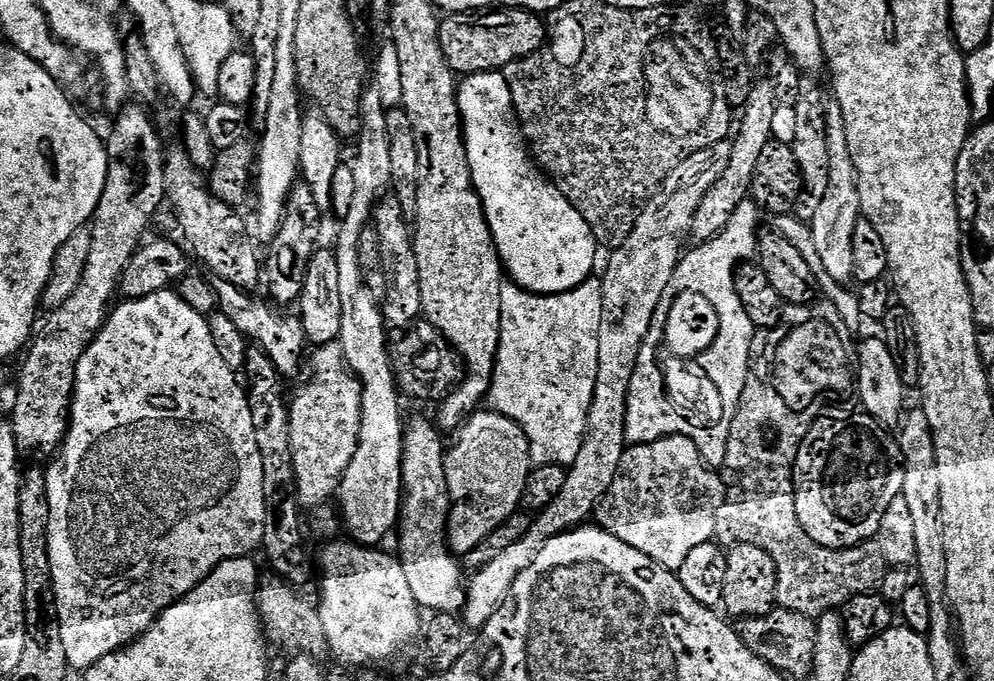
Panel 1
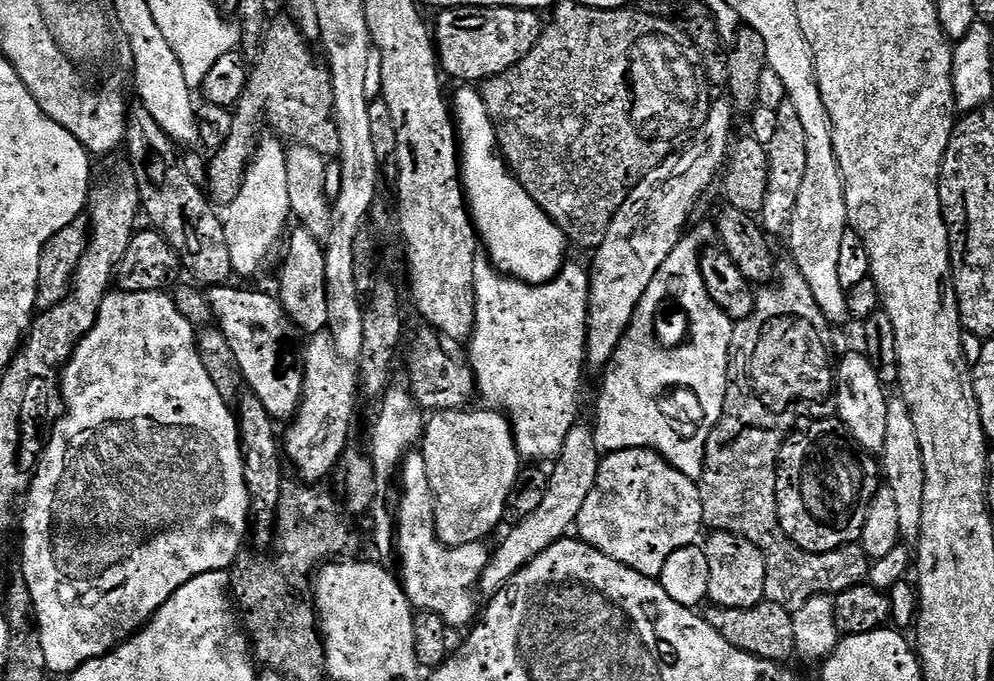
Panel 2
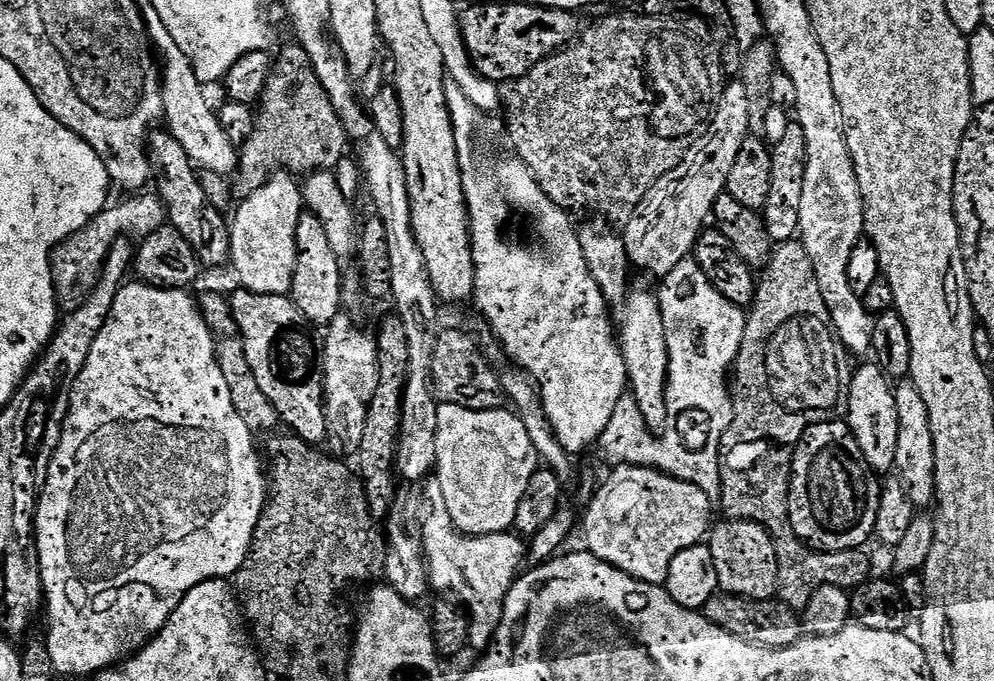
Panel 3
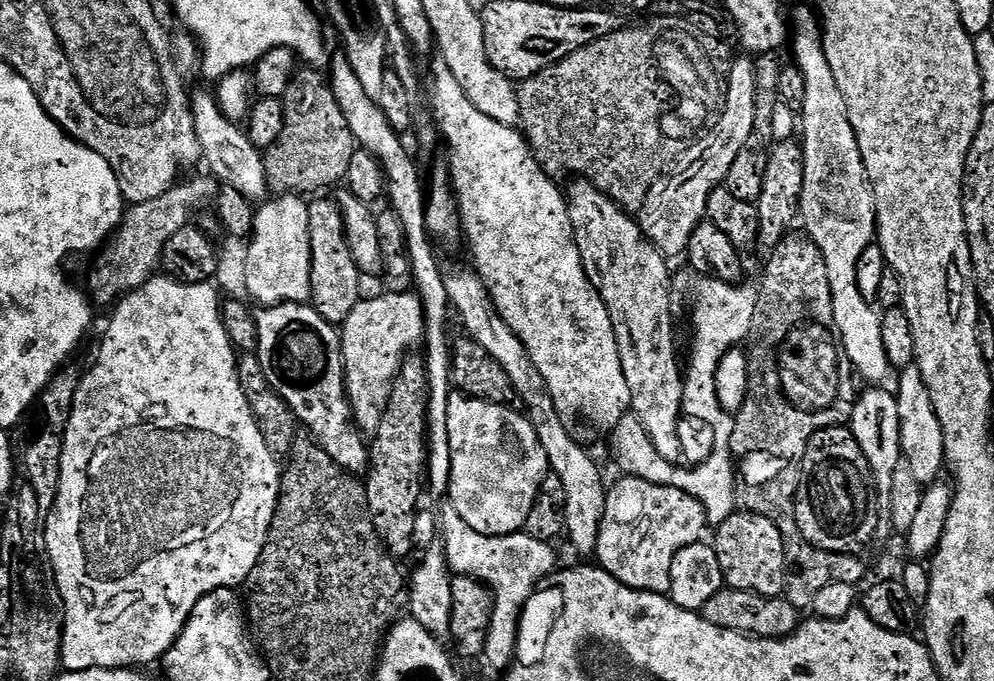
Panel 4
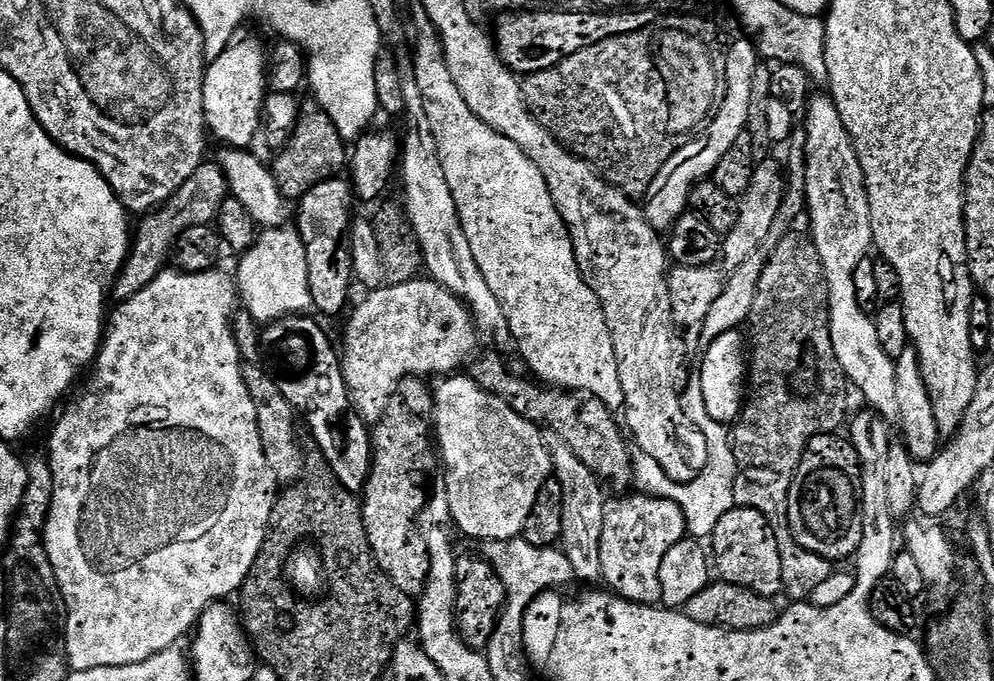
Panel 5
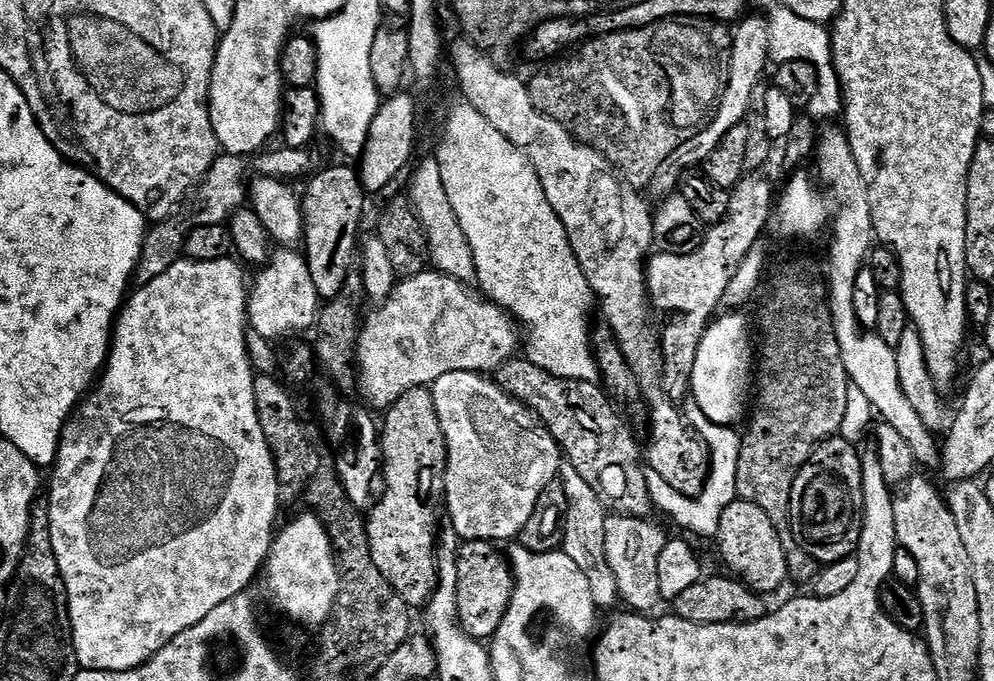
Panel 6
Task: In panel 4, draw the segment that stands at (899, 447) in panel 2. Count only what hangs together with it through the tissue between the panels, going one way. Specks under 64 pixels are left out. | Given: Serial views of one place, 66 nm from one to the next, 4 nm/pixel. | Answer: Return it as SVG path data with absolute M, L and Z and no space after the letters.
M914 364L905 365L902 369L904 370L898 380L898 388L894 390L898 410L901 463L919 485L927 486L939 479L939 472L944 468L944 437L920 369Z

